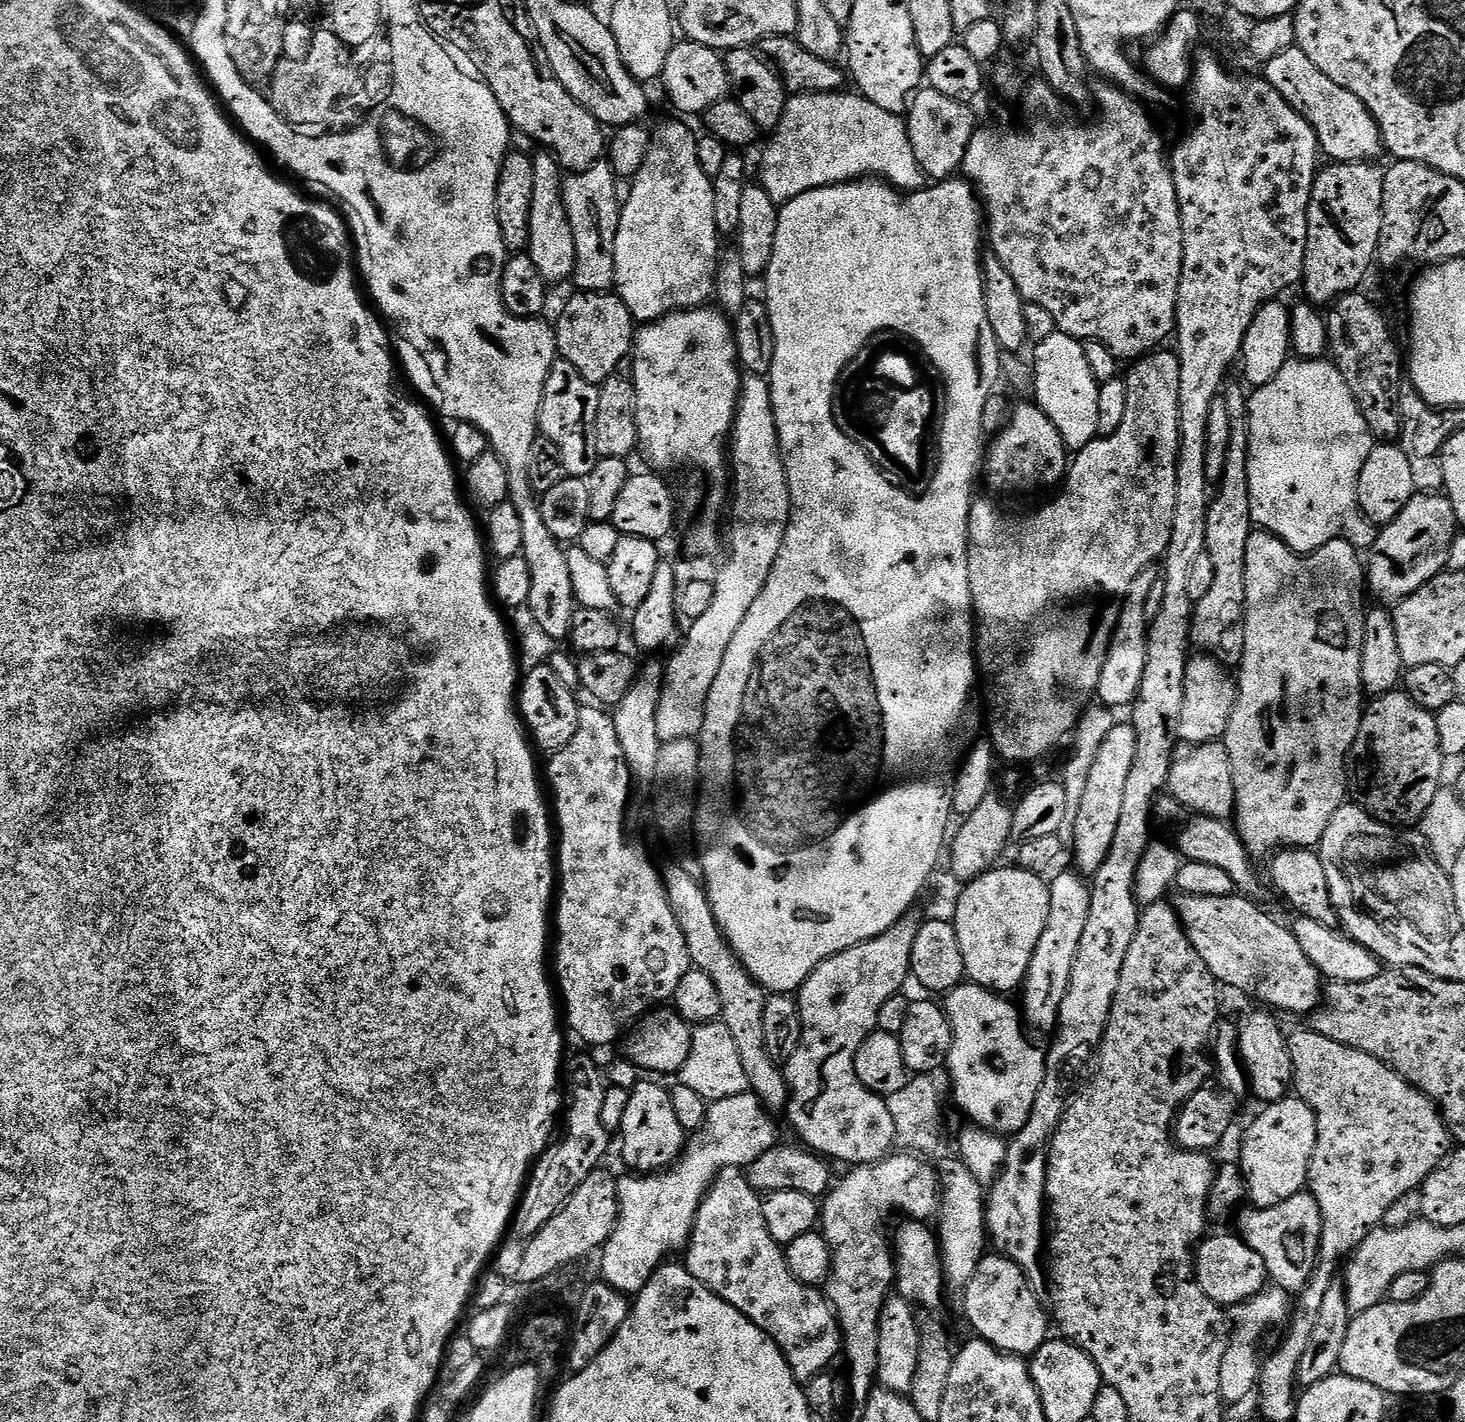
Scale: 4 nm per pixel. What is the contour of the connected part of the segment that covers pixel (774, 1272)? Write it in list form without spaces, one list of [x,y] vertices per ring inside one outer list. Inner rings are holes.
[[[740,1170],[721,1172],[712,1189],[705,1196],[696,1215],[696,1225],[686,1249],[686,1267],[702,1286],[738,1310],[754,1326],[758,1326],[780,1347],[781,1354],[792,1367],[797,1380],[807,1382],[827,1373],[835,1356],[842,1352],[840,1323],[832,1303],[819,1287],[803,1284],[790,1270],[784,1257],[784,1248],[770,1234],[762,1214],[762,1196],[750,1186],[747,1175]]]

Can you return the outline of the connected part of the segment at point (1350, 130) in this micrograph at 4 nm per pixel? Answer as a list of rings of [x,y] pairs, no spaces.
[[[1291,47],[1282,50],[1275,58],[1270,58],[1263,65],[1263,79],[1278,90],[1282,96],[1294,108],[1310,126],[1316,135],[1316,143],[1319,151],[1328,155],[1327,159],[1342,164],[1354,162],[1376,162],[1381,158],[1380,152],[1385,151],[1384,137],[1380,134],[1380,125],[1366,110],[1366,106],[1350,90],[1342,90],[1338,82],[1330,82],[1301,48]]]

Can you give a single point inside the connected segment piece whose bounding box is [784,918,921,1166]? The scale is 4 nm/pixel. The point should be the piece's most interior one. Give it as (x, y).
(839, 1005)

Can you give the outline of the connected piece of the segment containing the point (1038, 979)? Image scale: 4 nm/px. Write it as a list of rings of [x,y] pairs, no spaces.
[[[1075,870],[1059,872],[1051,877],[1048,885],[1050,914],[1046,918],[1046,930],[1042,930],[1042,938],[1038,938],[1034,958],[1030,958],[1030,966],[1022,985],[1022,1016],[1027,1027],[1048,1033],[1055,1029],[1060,1019],[1062,998],[1066,998],[1066,990],[1070,986],[1070,974],[1074,970],[1074,958],[1082,942],[1082,930],[1086,930],[1086,918],[1090,918],[1092,897],[1089,881],[1081,873]]]

